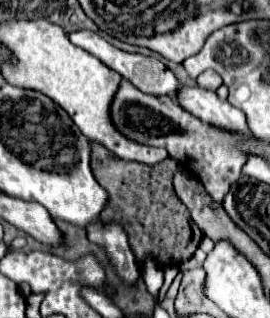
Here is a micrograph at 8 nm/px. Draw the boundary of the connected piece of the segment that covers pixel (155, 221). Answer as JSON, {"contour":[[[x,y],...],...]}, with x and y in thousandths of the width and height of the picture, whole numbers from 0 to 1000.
{"contour":[[[341,450],[341,538],[363,575],[400,601],[407,638],[378,664],[385,701],[437,701],[474,733],[474,758],[504,821],[548,814],[548,802],[607,833],[667,833],[719,802],[748,752],[748,726],[711,701],[689,651],[652,626],[637,563],[674,525],[644,500],[607,500],[578,519],[533,519],[511,506],[452,506],[378,456]]]}

